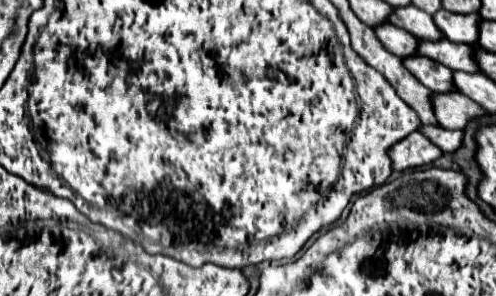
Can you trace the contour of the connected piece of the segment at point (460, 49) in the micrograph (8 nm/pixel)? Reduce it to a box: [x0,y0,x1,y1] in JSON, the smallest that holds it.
[418,37,478,71]

